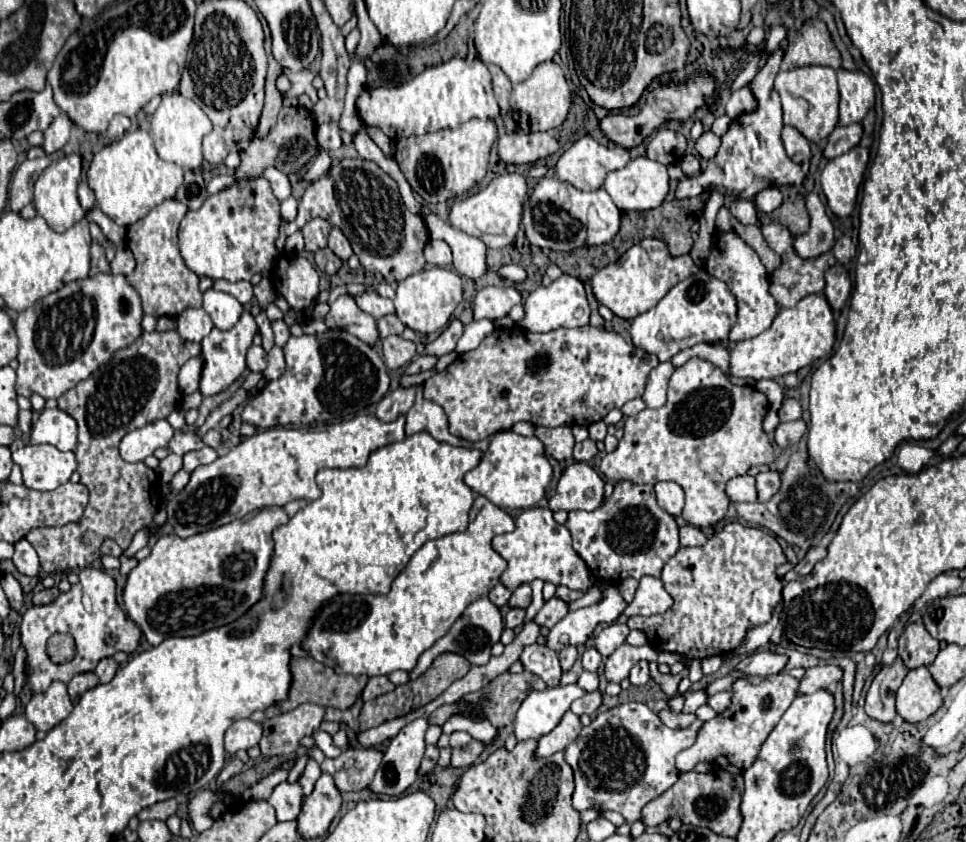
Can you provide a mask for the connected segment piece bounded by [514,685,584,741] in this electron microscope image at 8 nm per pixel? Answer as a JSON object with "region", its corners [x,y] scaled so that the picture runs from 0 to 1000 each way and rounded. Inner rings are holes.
{"region":[[[578,814],[563,821],[551,821],[534,847],[534,878],[559,878],[569,871],[590,842],[590,835],[602,825],[605,821],[598,814]]]}

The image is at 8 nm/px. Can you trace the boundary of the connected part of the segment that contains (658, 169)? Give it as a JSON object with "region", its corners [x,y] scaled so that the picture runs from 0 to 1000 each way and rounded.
{"region":[[[658,186],[648,198],[629,205],[627,215],[625,215],[625,224],[629,227],[629,232],[634,234],[636,243],[642,251],[671,251],[671,248],[679,248],[687,239],[687,234],[692,232],[689,196],[685,196],[681,191],[675,191],[671,186]]]}

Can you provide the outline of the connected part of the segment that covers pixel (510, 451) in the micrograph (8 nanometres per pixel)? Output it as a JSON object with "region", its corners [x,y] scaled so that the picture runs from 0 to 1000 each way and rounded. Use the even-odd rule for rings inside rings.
{"region":[[[518,512],[509,519],[505,536],[497,550],[480,564],[480,574],[495,588],[501,588],[520,605],[553,602],[565,586],[571,571],[571,555],[565,545],[563,529],[557,519],[540,519],[532,512]]]}

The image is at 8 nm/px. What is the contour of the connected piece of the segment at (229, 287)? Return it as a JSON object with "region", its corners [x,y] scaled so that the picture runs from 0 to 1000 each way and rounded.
{"region":[[[222,334],[222,343],[242,350],[251,362],[261,355],[261,338],[259,338],[259,334],[244,334],[244,336],[238,336],[238,334]]]}

